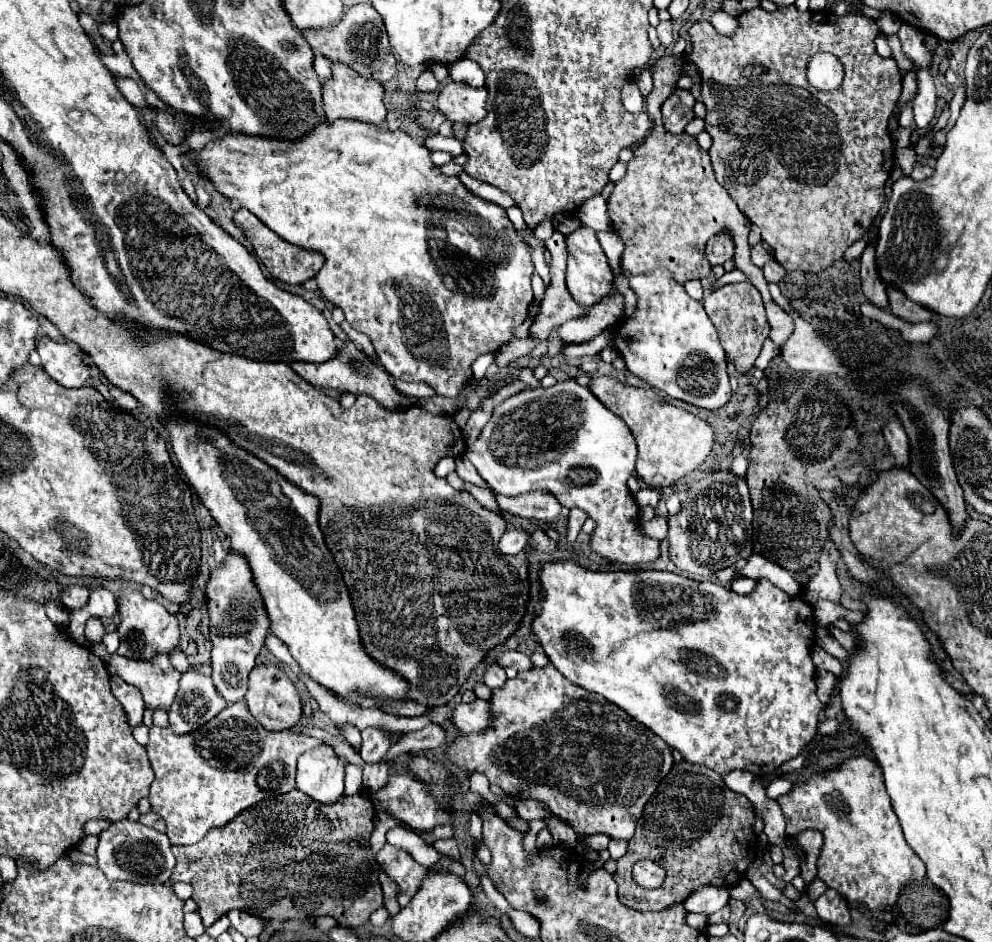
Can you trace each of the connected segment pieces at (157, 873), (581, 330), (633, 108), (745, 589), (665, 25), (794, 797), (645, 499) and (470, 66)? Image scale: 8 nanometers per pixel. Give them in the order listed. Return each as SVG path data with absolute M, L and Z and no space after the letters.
M130 820L110 822L110 828L100 834L96 858L98 868L110 882L126 880L142 884L166 884L174 870L174 856L170 852L170 840L166 838L166 834Z
M612 292L606 296L600 304L592 306L586 314L586 318L570 320L558 328L558 336L564 342L586 342L594 336L598 336L606 326L620 322L624 318L624 302L622 294Z
M628 80L622 88L622 104L628 112L642 112L644 110L644 98L640 90L636 88L634 80Z
M740 576L740 578L732 580L730 588L731 590L734 590L736 594L742 594L742 596L746 596L746 594L754 592L754 588L756 588L756 580L752 580L752 578L746 578L746 576Z
M660 22L660 24L656 26L656 30L658 30L660 44L662 44L664 48L670 48L672 42L674 42L674 36L672 36L672 24L670 24L670 22Z
M864 756L852 758L828 774L812 776L806 784L780 796L778 804L786 816L786 832L790 836L806 828L814 828L824 834L824 846L818 856L818 878L822 878L828 888L838 890L848 902L864 902L872 910L892 906L906 884L914 880L922 882L926 878L926 866L904 840L900 822L892 812L892 804L884 788L882 770L874 760Z
M641 489L633 496L640 508L644 506L655 507L660 501L659 492L656 489Z
M462 58L462 62L450 66L448 70L450 70L450 78L456 82L464 82L464 84L472 84L472 86L484 86L484 82L486 82L486 74L480 68L480 64L470 58Z

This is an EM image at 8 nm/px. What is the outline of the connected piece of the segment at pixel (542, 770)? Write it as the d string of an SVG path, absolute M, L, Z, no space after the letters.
M552 664L520 672L514 680L494 690L490 704L494 712L492 728L484 734L464 734L454 740L446 750L452 764L466 774L472 770L484 772L490 784L500 786L516 798L542 800L558 818L566 820L580 834L602 832L626 842L634 836L648 798L674 764L670 746L666 748L660 736L630 718L616 704L608 700L590 700L586 690L566 680Z

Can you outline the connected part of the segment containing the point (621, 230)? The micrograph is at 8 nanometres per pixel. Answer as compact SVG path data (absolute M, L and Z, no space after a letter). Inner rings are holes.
M666 54L652 66L654 88L646 98L646 112L650 114L654 128L642 146L634 150L634 158L628 162L624 178L616 184L608 198L608 216L612 230L624 242L622 274L634 276L656 270L658 266L670 266L676 282L703 279L711 271L706 260L706 242L720 230L730 230L734 236L737 257L736 267L752 282L760 294L768 292L766 278L760 268L751 261L748 244L748 218L738 210L724 186L714 178L710 156L702 150L690 134L670 134L662 126L660 106L676 90L676 82L682 78L684 54Z

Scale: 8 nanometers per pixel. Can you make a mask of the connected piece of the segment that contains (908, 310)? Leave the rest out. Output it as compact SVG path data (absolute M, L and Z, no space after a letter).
M894 286L887 287L888 295L891 298L888 298L888 308L908 320L908 322L928 322L932 318L930 310L926 310L924 306L918 306L916 302L910 302L910 298L906 298L906 294L903 294L899 289Z

